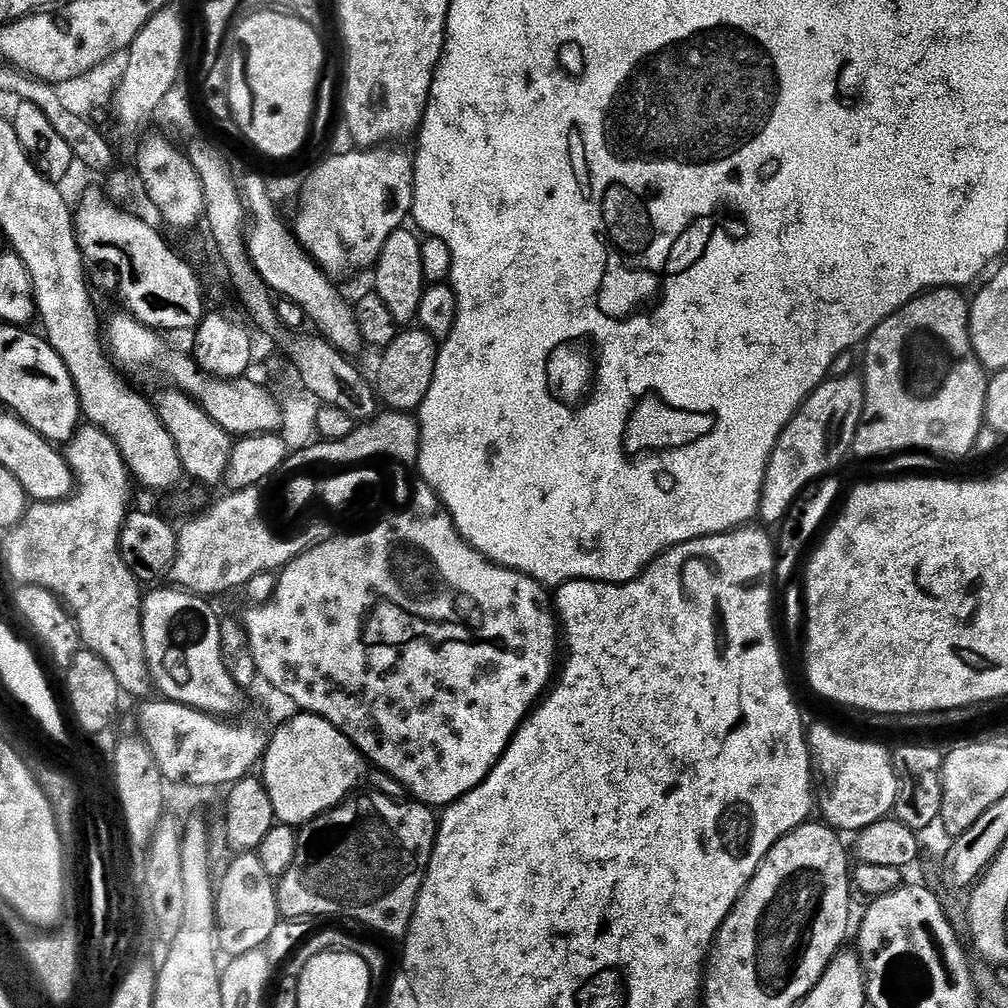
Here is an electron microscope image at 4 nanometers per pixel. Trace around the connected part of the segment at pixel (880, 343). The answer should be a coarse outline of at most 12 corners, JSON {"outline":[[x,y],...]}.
{"outline":[[931,289],[862,350],[853,457],[964,456],[990,376]]}

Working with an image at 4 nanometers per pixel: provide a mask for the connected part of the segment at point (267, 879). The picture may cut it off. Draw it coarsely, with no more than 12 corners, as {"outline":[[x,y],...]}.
{"outline":[[244,850],[218,882],[218,940],[263,949],[282,917],[277,885]]}

